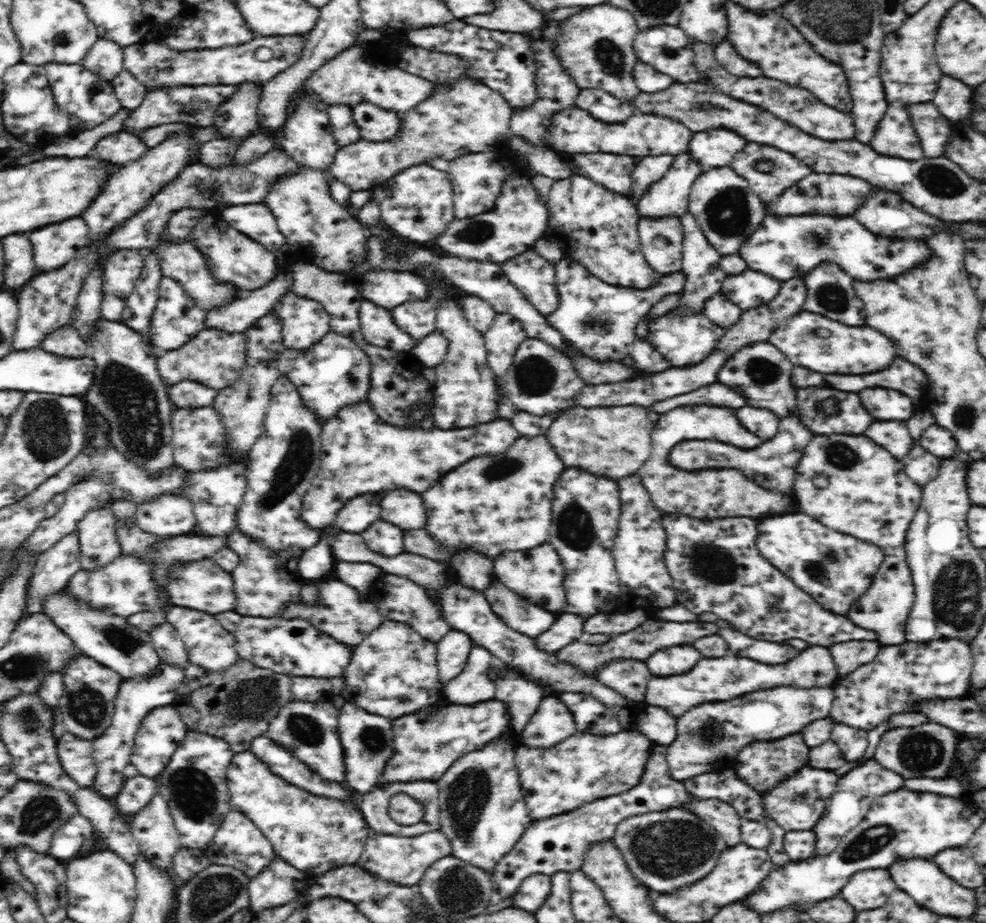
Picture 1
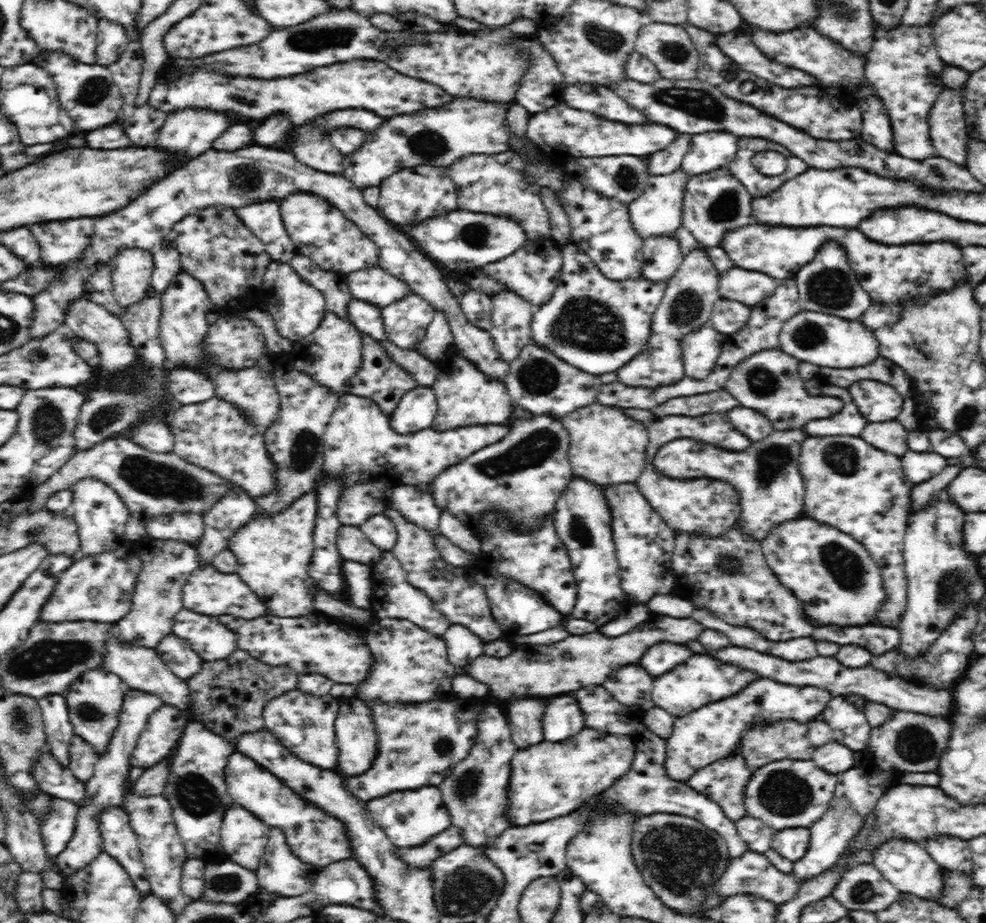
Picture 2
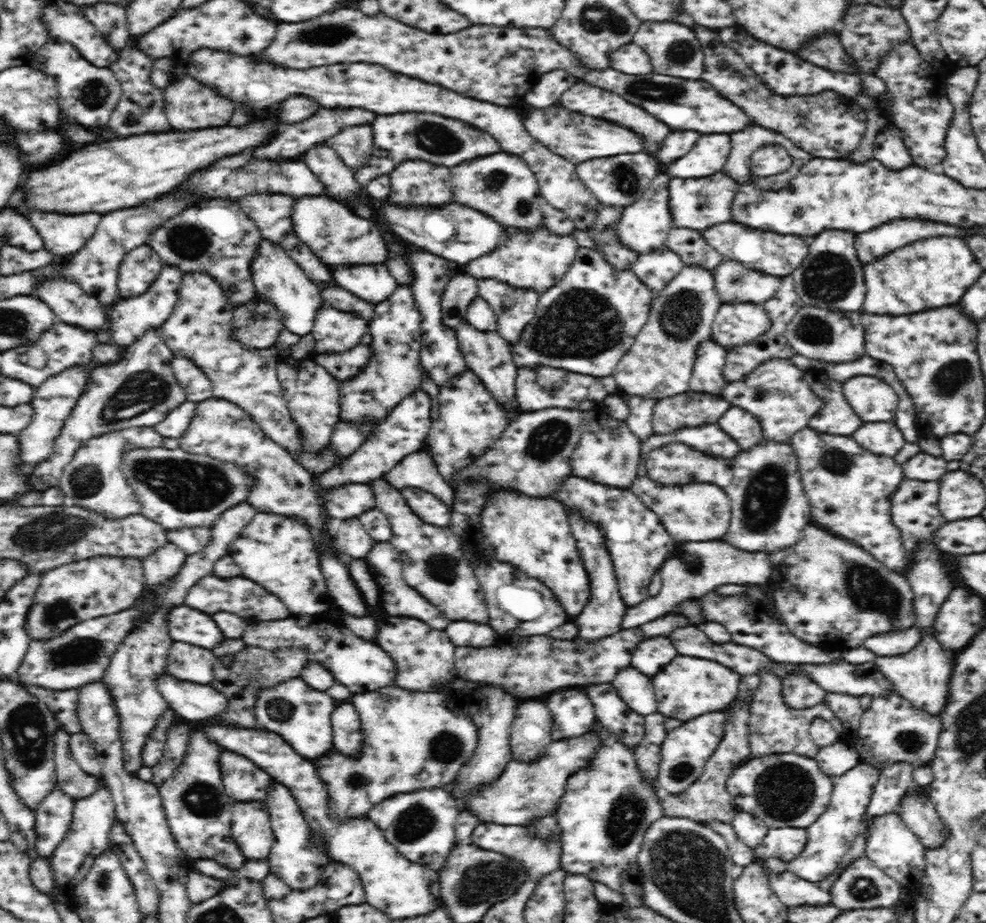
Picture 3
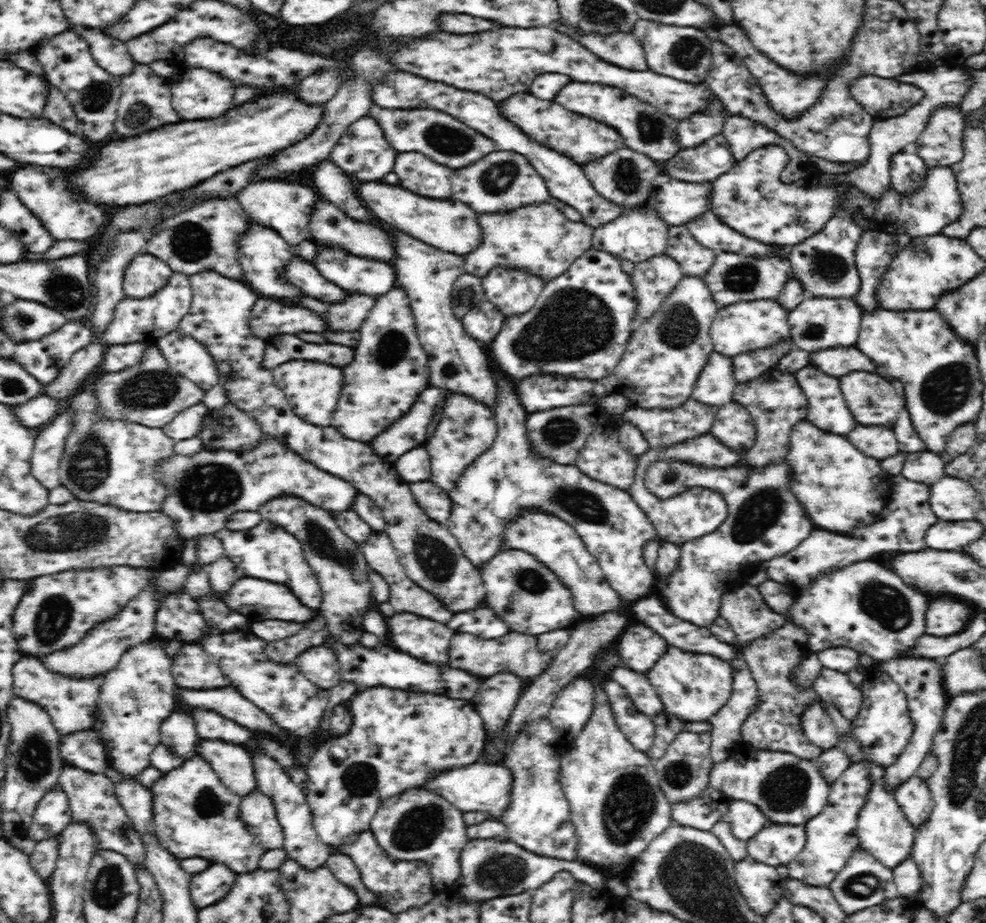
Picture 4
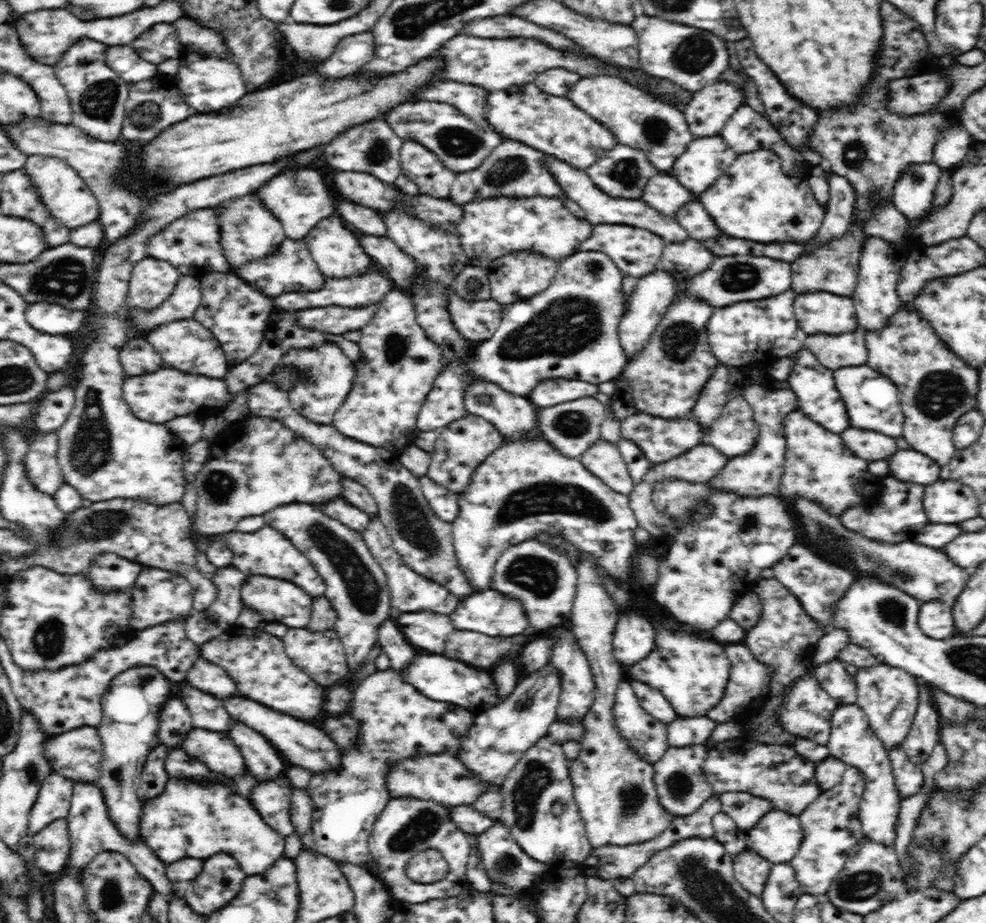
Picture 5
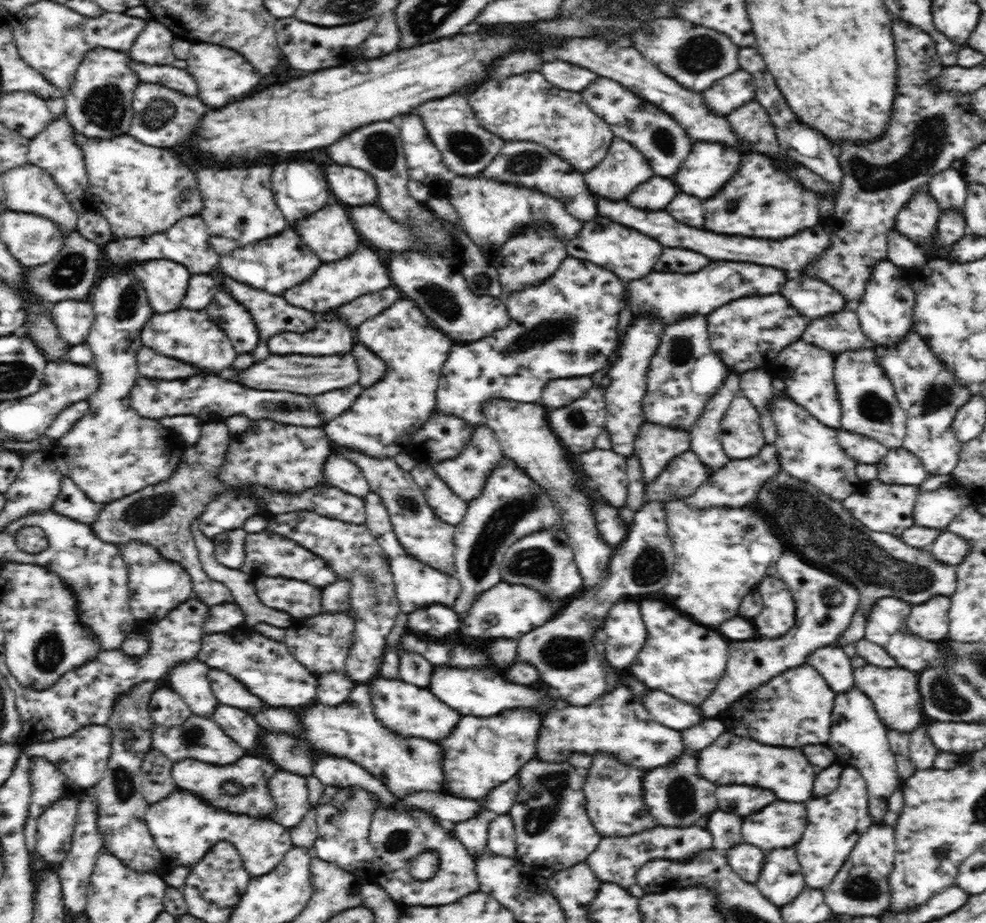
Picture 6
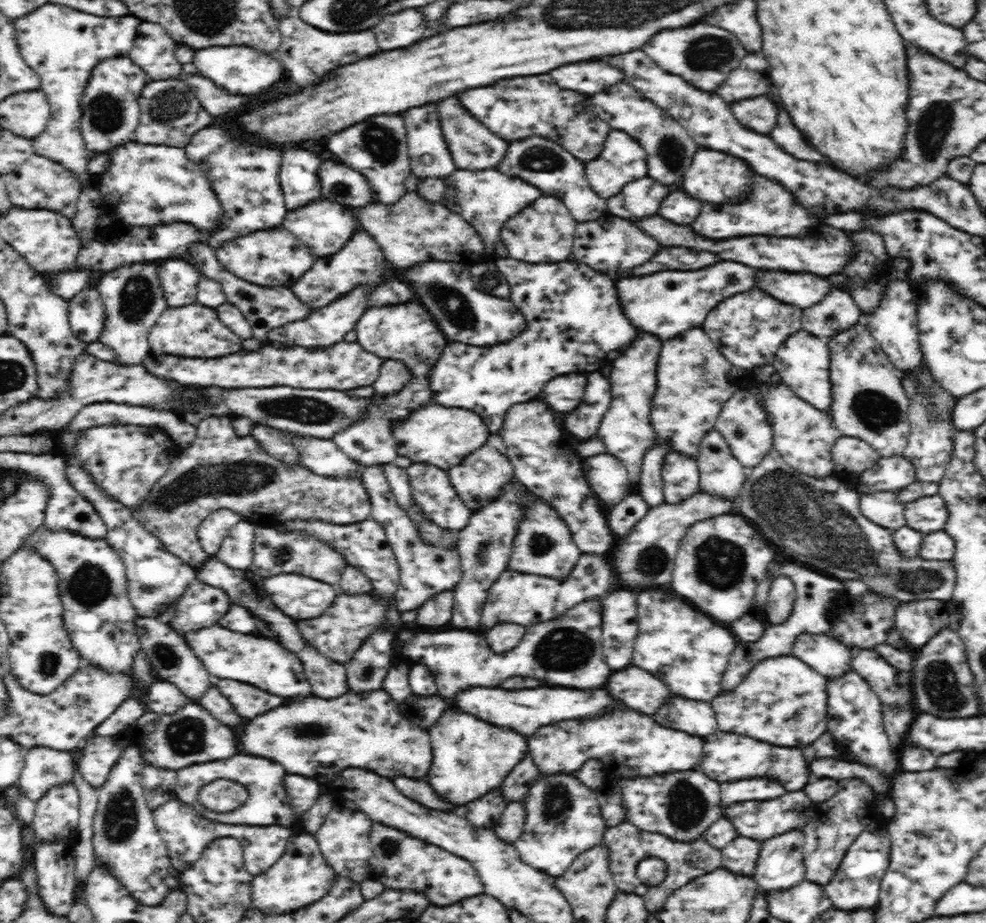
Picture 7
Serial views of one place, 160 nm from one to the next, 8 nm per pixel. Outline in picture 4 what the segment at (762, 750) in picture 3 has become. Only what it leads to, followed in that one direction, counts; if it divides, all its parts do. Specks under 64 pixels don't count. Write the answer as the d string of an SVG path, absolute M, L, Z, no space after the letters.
M772 579L764 581L757 588L761 592L765 603L774 612L784 615L786 622L780 628L774 628L774 632L770 632L767 637L754 640L754 644L748 644L748 646L741 648L742 657L751 670L759 694L758 705L756 705L754 712L740 726L742 741L758 750L794 753L794 756L812 761L820 756L823 748L810 742L802 732L801 716L810 704L820 704L821 702L825 706L839 736L852 732L853 726L851 721L837 708L822 701L820 695L813 688L803 688L803 686L795 684L795 680L791 678L791 674L800 664L800 661L805 659L806 655L814 653L807 647L809 634L803 628L794 624L792 620L789 620L789 616L787 616L791 604L795 601L790 589Z

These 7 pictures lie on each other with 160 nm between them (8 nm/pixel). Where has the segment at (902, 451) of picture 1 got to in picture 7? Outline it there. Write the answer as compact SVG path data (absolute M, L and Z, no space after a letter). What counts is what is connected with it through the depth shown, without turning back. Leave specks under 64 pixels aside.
M842 435L832 447L834 470L860 473L872 468L881 456L867 442Z

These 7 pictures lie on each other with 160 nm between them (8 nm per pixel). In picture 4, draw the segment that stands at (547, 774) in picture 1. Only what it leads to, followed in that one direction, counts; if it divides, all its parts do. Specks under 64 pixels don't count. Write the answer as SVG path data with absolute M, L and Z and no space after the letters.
M476 761L464 767L447 769L422 788L442 796L442 799L448 800L448 803L462 812L487 812L490 818L498 819L498 816L502 816L502 812L506 812L510 807L512 786L513 775L510 768L503 764L493 765Z

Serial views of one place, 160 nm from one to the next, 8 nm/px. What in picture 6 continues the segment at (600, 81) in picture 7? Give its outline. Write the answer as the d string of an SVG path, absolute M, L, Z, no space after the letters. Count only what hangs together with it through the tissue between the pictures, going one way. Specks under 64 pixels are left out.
M546 62L542 66L542 74L554 86L558 86L562 90L574 90L574 92L584 90L588 84L594 82L594 78L598 78L594 72L568 64L568 62Z

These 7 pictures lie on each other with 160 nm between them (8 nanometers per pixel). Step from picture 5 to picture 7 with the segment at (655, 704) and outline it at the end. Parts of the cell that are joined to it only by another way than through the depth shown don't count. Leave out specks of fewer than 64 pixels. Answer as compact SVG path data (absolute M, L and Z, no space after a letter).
M674 698L670 704L664 704L656 714L654 720L666 728L684 730L688 734L696 736L708 736L718 730L714 710L706 702L698 700L686 700L686 698Z

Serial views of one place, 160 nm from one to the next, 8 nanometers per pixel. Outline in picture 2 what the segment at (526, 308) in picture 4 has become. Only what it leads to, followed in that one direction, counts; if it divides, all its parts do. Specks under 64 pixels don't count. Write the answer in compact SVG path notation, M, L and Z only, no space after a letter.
M508 289L507 292L504 293L490 294L490 298L493 326L492 329L489 330L489 333L494 339L494 344L496 344L496 353L500 355L498 358L509 364L518 357L518 354L522 352L522 348L525 348L531 343L530 328L531 321L533 320L534 308L526 299Z

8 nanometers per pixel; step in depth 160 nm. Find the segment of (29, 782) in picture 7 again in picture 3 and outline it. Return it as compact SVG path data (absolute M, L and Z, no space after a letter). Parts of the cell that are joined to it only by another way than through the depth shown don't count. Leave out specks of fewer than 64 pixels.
M57 788L46 796L35 811L35 849L49 858L62 843L73 821L75 800Z

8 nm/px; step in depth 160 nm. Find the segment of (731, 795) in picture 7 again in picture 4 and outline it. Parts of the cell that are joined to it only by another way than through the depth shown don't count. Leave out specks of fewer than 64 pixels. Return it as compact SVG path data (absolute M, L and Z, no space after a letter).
M730 800L726 811L726 820L730 823L734 837L742 841L747 842L757 836L770 822L754 804L742 800Z

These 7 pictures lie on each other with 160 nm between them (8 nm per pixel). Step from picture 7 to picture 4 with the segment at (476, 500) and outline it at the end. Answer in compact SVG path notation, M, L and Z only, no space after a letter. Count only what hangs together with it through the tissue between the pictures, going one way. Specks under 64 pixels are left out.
M448 392L438 427L424 442L430 454L430 480L445 491L452 490L470 463L491 447L496 435L494 411L488 405L466 395Z

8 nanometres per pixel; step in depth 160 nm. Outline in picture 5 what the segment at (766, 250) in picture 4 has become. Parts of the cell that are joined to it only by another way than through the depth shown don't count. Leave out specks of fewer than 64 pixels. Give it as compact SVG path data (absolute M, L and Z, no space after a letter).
M690 202L682 206L676 220L682 224L682 228L688 230L690 238L694 240L702 242L702 240L714 240L722 236L722 232L718 232L718 226L714 224L714 220L710 218L710 214L704 210L700 202Z

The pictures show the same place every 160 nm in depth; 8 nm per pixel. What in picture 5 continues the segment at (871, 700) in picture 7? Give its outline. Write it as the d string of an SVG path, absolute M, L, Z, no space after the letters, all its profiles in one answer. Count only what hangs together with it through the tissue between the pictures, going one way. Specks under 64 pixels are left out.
M840 704L834 709L831 718L831 732L826 748L829 755L841 760L849 767L862 772L865 790L859 808L864 838L878 844L894 847L896 841L896 820L900 810L901 795L894 779L889 751L869 727L868 717L857 704Z

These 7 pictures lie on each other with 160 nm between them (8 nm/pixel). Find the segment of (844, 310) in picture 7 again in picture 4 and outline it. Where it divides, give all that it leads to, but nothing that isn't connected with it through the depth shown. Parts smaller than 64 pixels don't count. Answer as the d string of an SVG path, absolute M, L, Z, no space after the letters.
M857 347L822 350L810 353L809 358L812 365L836 378L856 370L875 372L875 363Z

